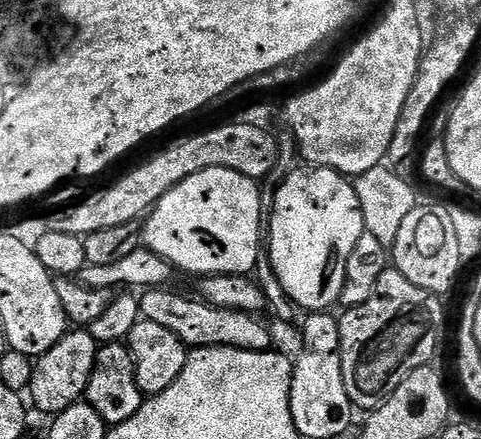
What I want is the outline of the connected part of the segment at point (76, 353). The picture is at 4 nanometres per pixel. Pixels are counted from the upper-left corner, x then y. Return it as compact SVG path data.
M78 327L67 331L49 351L34 361L32 383L28 390L29 400L42 413L57 415L68 407L79 404L83 400L88 379L92 375L92 367L96 363L99 343L85 328Z

